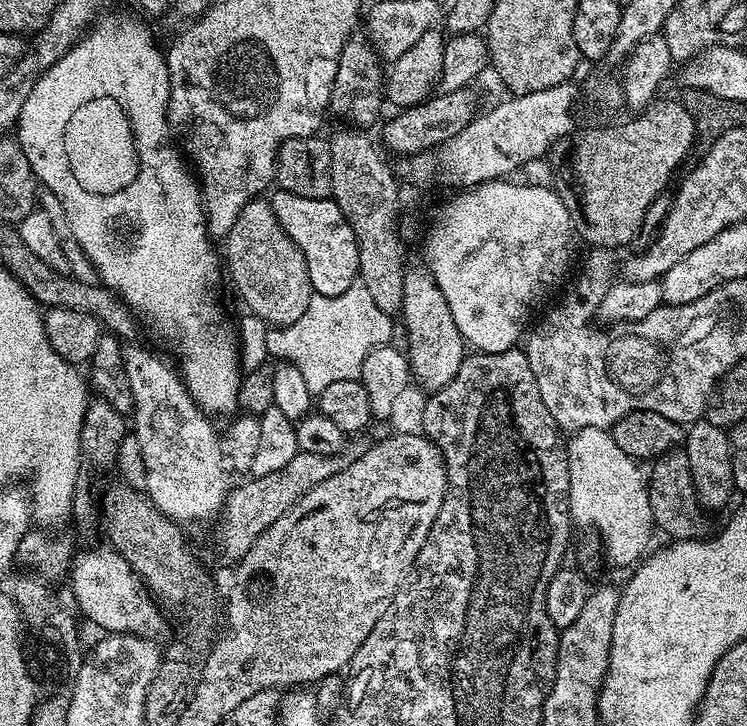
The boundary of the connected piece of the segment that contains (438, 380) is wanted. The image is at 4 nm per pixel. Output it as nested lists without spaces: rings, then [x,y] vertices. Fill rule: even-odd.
[[[409,267],[404,273],[402,317],[404,332],[408,335],[406,355],[411,379],[415,383],[417,380],[425,388],[425,393],[431,394],[449,384],[454,374],[458,374],[466,355],[466,341],[454,322],[454,314],[450,314],[442,290],[438,290],[436,279],[428,273],[427,267],[419,267]]]

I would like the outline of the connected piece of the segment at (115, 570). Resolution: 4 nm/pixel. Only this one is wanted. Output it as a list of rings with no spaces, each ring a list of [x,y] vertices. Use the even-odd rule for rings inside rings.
[[[104,548],[97,552],[77,551],[70,565],[72,596],[80,607],[79,615],[89,616],[98,627],[104,628],[100,630],[112,634],[130,632],[138,636],[155,637],[155,632],[163,630],[165,620],[157,601],[132,571],[132,567],[115,551]]]

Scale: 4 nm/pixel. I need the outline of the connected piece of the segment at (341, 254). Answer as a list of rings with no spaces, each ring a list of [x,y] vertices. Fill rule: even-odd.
[[[279,190],[273,192],[273,196],[270,196],[272,209],[278,222],[282,222],[282,230],[290,234],[298,250],[302,250],[302,258],[306,258],[306,270],[310,274],[313,293],[318,296],[337,296],[353,287],[360,271],[358,242],[354,238],[354,230],[350,230],[350,222],[346,222],[335,200],[302,198],[298,194]]]

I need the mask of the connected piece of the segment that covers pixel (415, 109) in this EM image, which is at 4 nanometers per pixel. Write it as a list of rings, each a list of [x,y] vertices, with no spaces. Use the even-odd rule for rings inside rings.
[[[471,87],[454,90],[453,92],[441,92],[432,94],[421,104],[415,104],[409,108],[399,109],[393,120],[385,119],[384,144],[392,152],[397,152],[401,158],[415,156],[419,152],[427,152],[439,147],[444,140],[454,138],[458,130],[466,127],[477,111],[476,104],[472,101]],[[476,108],[476,109],[475,109]]]

